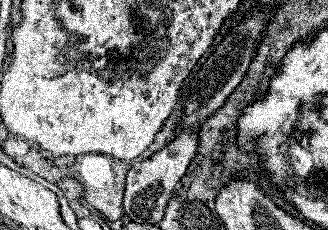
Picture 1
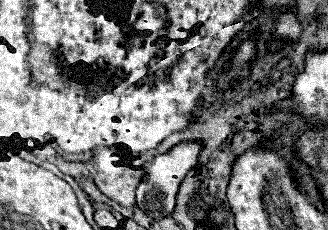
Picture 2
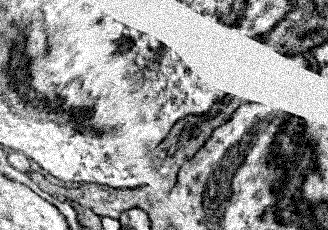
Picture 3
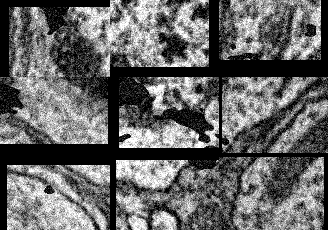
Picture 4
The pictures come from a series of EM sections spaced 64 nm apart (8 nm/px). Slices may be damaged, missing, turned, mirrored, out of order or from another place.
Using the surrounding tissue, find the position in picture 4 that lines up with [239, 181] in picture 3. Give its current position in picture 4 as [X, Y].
[298, 182]

